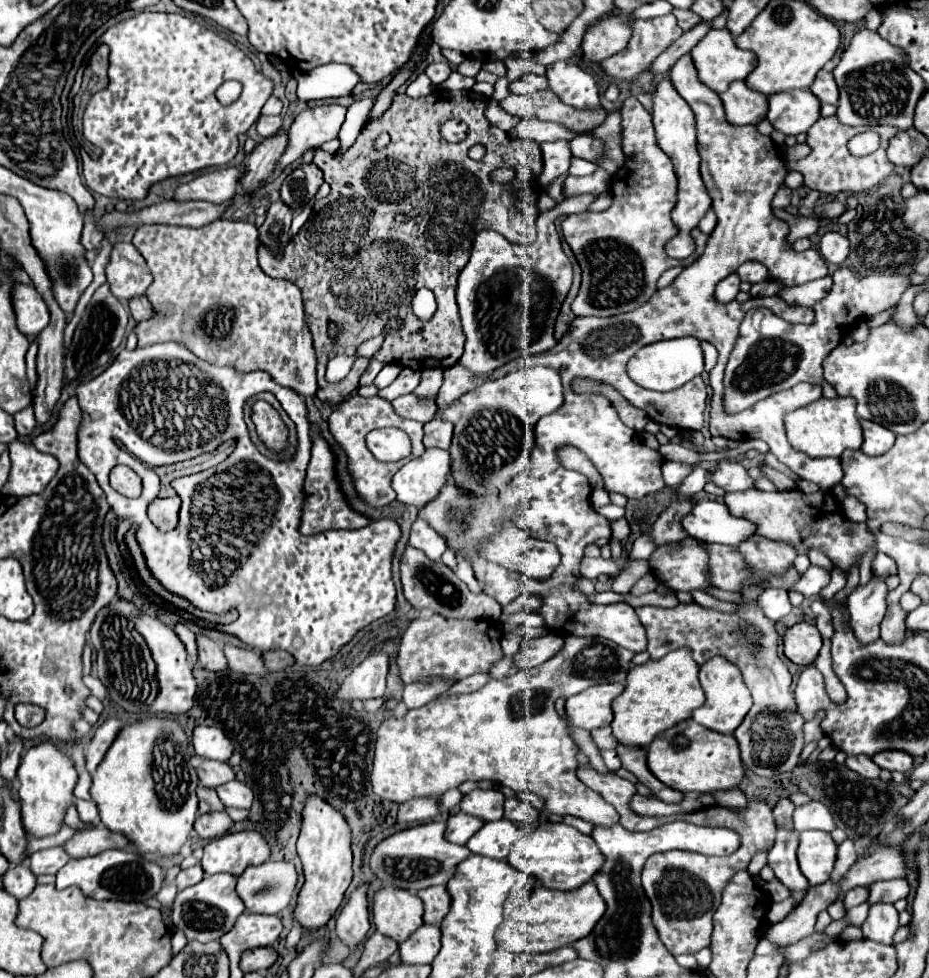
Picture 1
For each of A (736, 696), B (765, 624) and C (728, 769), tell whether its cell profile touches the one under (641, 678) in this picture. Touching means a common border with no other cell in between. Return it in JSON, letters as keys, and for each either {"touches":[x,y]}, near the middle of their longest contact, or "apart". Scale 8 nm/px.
{"A":{"touches":[702,690]},"B":{"touches":[676,649]},"C":{"touches":[666,730]}}

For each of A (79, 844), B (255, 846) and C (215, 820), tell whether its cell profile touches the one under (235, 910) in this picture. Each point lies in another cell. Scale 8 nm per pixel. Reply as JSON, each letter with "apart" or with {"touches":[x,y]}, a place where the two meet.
{"A":"apart","B":{"touches":[221,872]},"C":"apart"}

